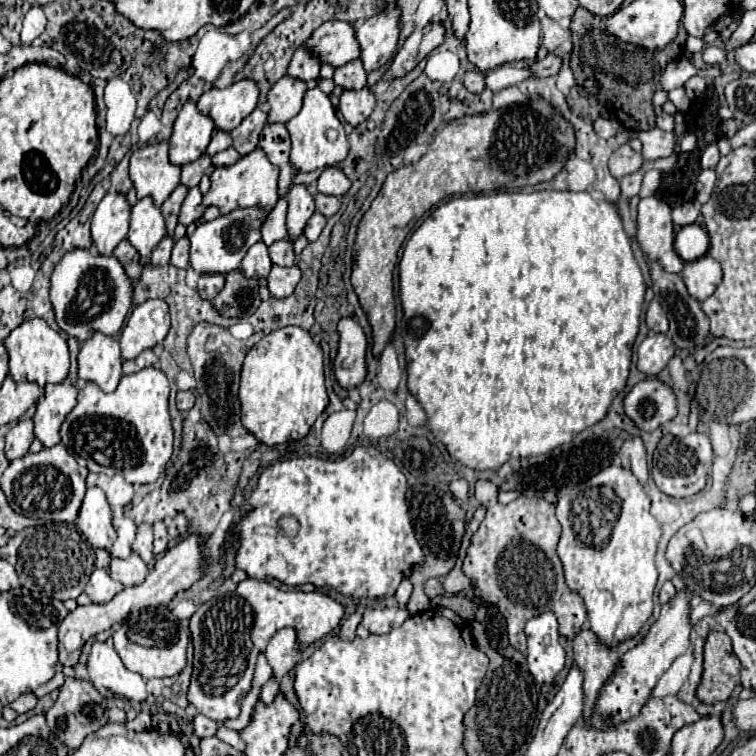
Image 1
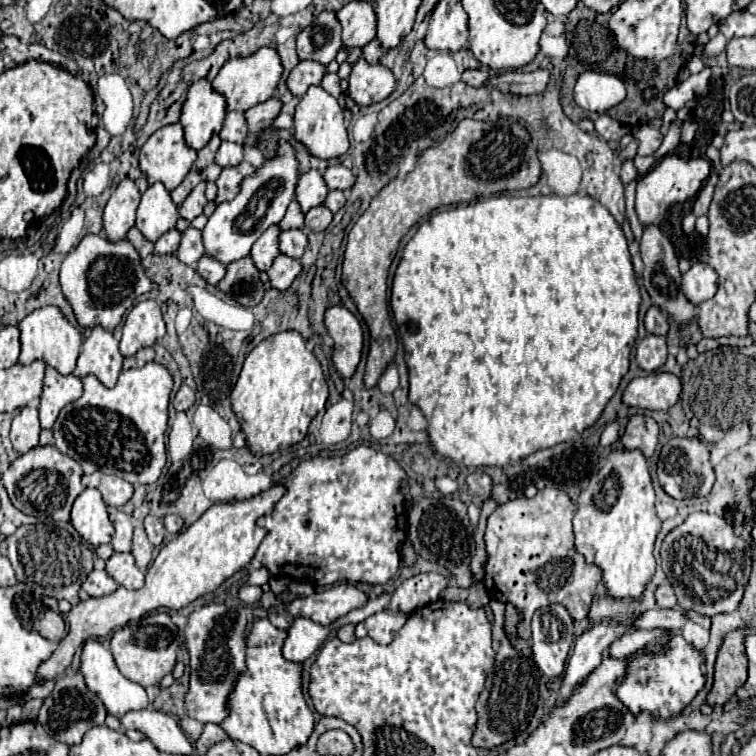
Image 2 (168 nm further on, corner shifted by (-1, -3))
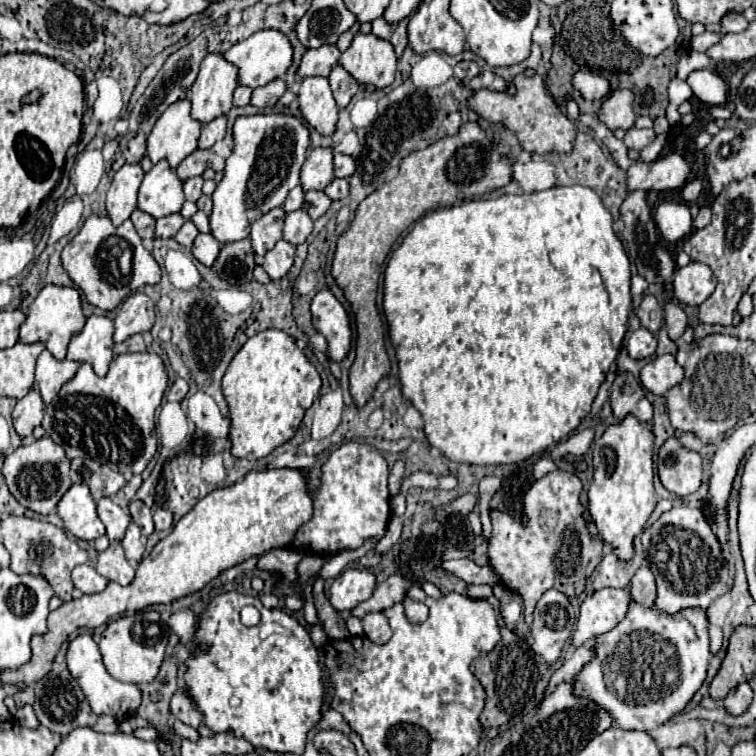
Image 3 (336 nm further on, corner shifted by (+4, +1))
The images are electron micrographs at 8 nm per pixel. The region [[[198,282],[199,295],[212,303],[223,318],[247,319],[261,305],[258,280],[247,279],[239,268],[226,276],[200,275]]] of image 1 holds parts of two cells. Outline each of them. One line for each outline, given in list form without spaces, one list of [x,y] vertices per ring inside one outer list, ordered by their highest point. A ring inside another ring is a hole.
[[[239,268],[228,272],[225,280],[224,289],[210,302],[215,311],[226,319],[247,319],[253,315],[262,302],[258,280],[247,279]]]
[[[200,275],[198,281],[199,295],[202,296],[206,301],[211,300],[217,296],[222,289],[224,289],[224,283],[226,283],[225,276],[223,275]]]

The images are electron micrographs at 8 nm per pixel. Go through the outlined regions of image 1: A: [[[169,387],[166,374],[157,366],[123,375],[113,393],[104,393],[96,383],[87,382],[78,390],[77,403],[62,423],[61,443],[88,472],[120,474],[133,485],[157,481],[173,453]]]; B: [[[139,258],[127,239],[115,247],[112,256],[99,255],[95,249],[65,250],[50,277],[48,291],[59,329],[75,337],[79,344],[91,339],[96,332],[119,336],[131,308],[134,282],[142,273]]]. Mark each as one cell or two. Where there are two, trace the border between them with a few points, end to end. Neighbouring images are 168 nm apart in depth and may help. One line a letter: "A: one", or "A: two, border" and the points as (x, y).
A: one
B: two, border (112, 256), (121, 264), (122, 269), (133, 282)

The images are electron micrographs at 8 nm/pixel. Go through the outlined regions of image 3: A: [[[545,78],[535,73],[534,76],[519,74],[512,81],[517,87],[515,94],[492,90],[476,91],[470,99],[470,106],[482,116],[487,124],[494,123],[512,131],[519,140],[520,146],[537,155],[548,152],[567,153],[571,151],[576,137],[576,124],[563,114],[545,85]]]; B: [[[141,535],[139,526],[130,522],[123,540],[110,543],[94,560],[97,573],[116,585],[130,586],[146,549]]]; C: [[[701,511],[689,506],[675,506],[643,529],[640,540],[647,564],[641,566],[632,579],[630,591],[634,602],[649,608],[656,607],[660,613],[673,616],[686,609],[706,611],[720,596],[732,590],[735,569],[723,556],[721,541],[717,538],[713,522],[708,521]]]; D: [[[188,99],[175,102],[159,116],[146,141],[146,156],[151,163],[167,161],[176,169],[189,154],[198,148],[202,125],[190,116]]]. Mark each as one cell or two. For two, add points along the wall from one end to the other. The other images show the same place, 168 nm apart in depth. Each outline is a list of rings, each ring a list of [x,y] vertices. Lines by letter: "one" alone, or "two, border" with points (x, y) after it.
A: one
B: two, border (120, 542), (126, 559), (135, 567)
C: two, border (647, 564), (656, 584), (656, 606)
D: one

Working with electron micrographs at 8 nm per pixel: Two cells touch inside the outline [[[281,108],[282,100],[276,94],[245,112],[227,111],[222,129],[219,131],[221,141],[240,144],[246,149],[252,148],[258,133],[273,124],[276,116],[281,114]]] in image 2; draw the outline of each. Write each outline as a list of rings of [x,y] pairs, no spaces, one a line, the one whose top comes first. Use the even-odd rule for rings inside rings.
[[[276,94],[244,112],[248,123],[248,134],[243,143],[244,148],[252,148],[255,145],[258,133],[273,124],[276,116],[281,114],[281,108],[282,100]]]
[[[239,110],[227,111],[222,129],[219,131],[221,141],[243,145],[248,134],[245,113]]]

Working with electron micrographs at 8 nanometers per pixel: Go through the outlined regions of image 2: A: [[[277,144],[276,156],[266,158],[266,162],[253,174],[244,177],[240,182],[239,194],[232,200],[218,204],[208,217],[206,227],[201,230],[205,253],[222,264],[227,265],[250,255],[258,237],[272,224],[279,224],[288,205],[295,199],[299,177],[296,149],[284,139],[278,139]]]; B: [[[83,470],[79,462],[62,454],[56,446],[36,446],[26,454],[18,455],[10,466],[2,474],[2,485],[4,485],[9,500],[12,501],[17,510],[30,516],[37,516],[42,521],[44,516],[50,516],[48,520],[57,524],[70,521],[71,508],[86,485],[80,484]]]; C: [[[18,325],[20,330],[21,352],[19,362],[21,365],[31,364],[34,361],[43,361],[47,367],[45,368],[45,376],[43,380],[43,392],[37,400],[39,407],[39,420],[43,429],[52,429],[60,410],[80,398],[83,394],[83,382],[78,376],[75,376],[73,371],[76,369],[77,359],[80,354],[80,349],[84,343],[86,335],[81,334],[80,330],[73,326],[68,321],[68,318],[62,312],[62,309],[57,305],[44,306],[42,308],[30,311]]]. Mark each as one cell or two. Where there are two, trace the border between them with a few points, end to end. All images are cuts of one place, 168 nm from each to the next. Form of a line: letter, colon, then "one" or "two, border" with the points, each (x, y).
A: one
B: one
C: two, border (47, 366), (50, 365), (63, 374), (72, 373)

